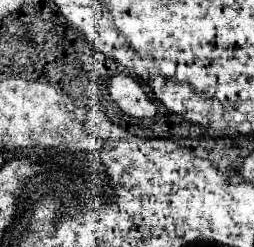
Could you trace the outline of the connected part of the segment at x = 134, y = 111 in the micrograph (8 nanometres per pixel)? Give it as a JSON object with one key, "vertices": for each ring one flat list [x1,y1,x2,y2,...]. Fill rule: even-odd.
{"vertices":[[124,73,112,75,108,89,110,89,110,97,130,117,154,117,158,113,156,101,148,97,142,85,134,81,130,75]]}

